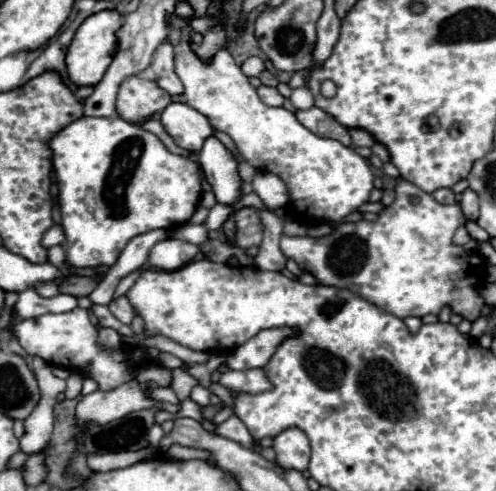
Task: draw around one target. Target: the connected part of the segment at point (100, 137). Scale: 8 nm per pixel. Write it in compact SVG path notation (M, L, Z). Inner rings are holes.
M80 117L50 141L52 167L58 179L58 203L62 213L62 229L68 241L68 261L74 267L112 267L126 243L152 229L166 229L170 225L186 223L200 201L200 177L198 165L170 153L162 141L150 131L132 125L120 117Z

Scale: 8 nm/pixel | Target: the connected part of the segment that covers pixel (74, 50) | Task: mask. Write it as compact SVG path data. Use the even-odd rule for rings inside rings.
M110 9L110 11L100 11L100 13L90 15L78 27L74 41L66 55L68 75L76 85L96 85L102 79L102 75L106 73L106 69L110 67L110 63L114 59L114 51L118 51L118 37L114 35L114 31L118 31L118 27L122 27L122 19L124 19L122 13Z

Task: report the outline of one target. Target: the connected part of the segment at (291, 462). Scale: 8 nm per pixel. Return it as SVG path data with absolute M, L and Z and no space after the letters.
M290 427L274 437L274 451L276 451L276 463L282 469L296 469L304 471L310 461L310 441L306 439L304 431L298 431L298 427Z

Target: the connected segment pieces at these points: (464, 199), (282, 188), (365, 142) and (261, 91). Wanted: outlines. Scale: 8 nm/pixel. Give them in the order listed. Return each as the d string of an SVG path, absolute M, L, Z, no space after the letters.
M466 189L466 191L460 195L460 205L462 205L462 211L464 211L466 219L470 219L470 221L476 221L476 219L478 219L480 205L478 205L478 195L474 195L474 191Z
M258 173L252 181L252 187L268 209L284 207L290 201L290 191L286 183L282 183L282 179L278 179L272 173Z
M348 129L348 131L350 131L354 147L372 147L374 145L374 137L368 131L362 131L362 129Z
M260 85L260 87L258 87L258 95L260 95L260 99L262 99L266 105L272 105L272 107L282 107L282 105L284 105L284 97L282 97L274 87L264 87L264 85Z

